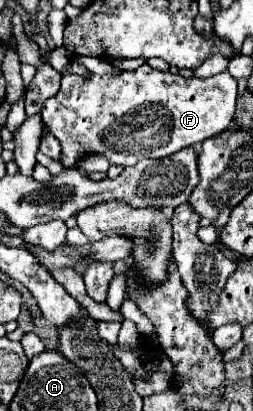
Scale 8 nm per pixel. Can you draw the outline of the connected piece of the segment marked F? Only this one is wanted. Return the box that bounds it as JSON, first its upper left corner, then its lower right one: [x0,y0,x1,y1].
[41,64,237,168]

